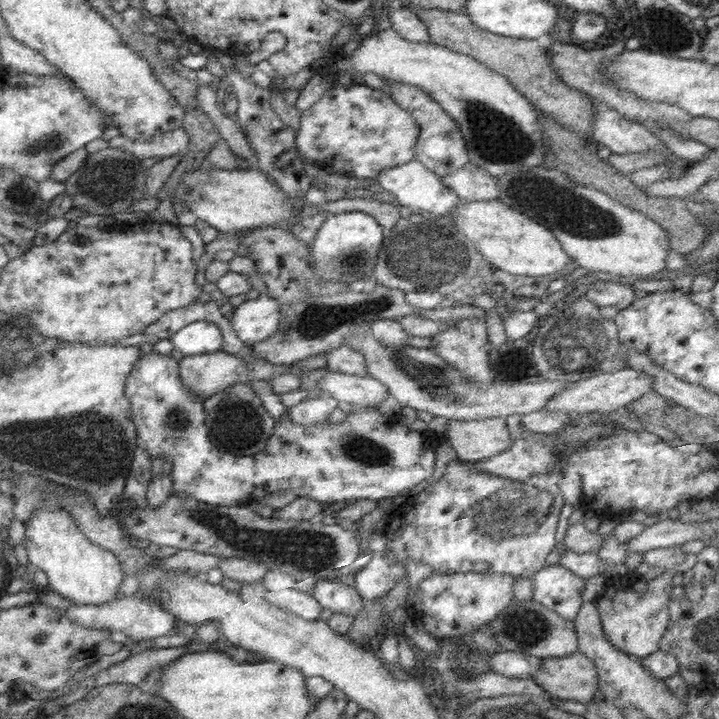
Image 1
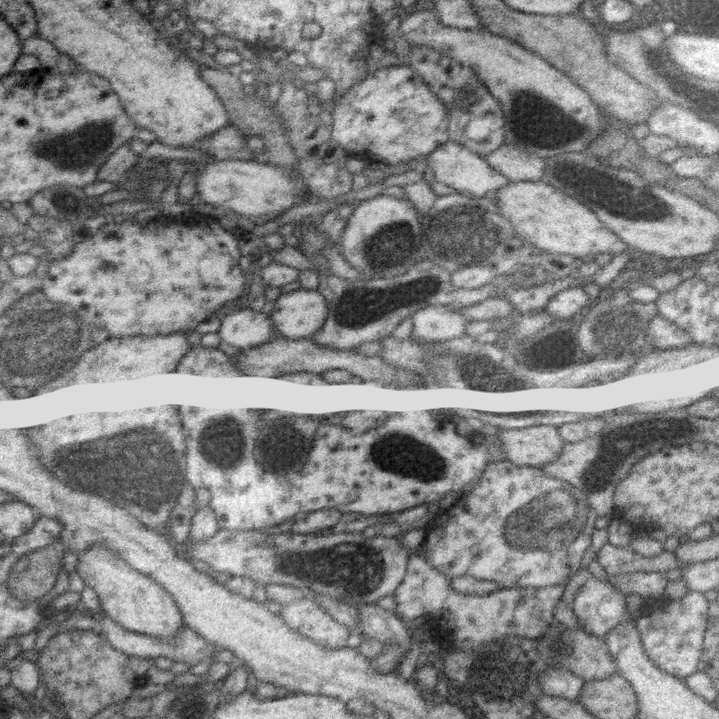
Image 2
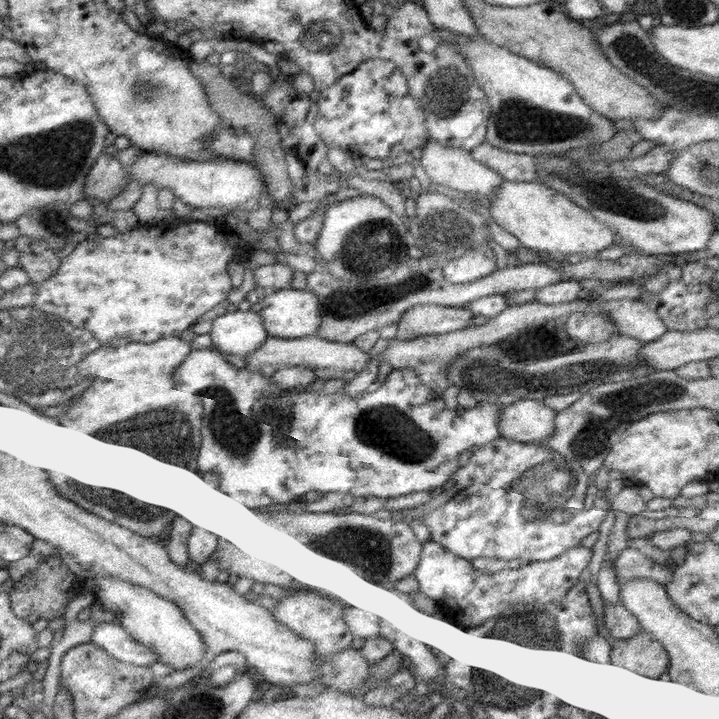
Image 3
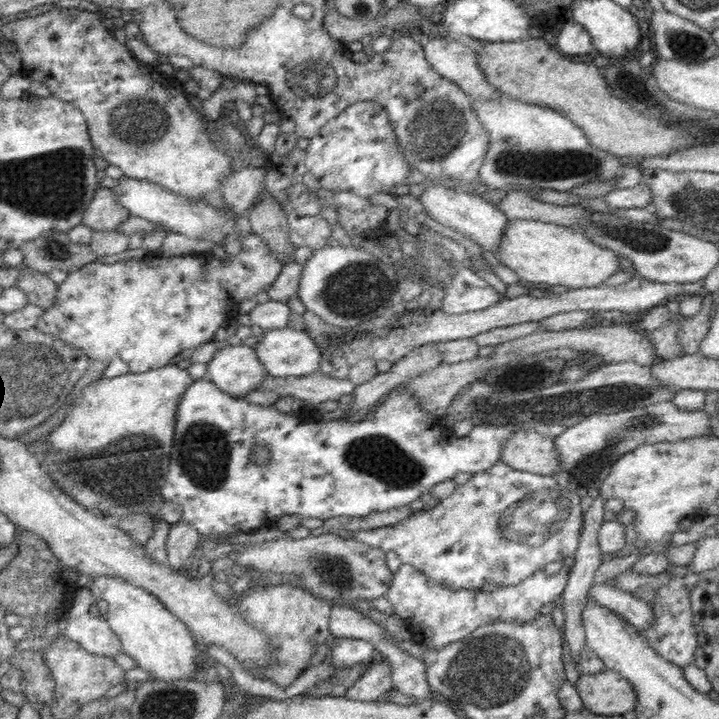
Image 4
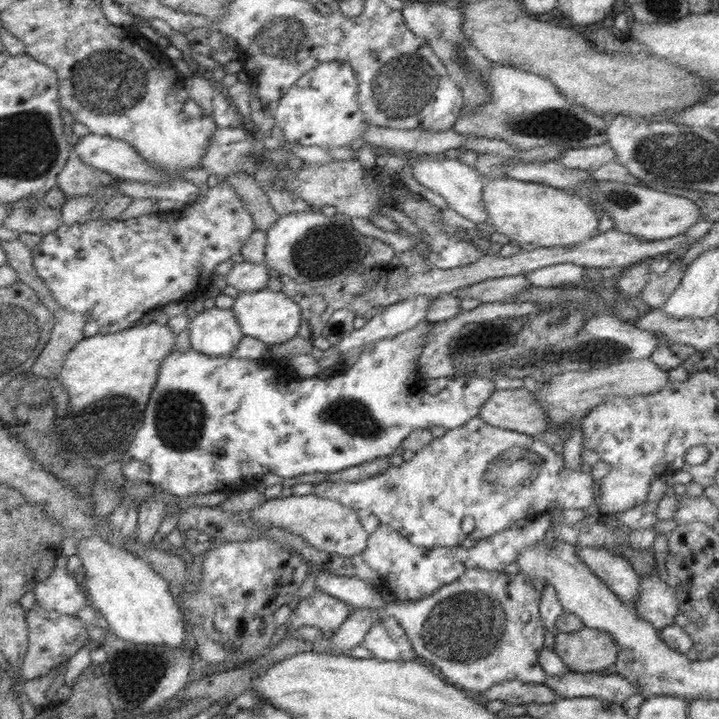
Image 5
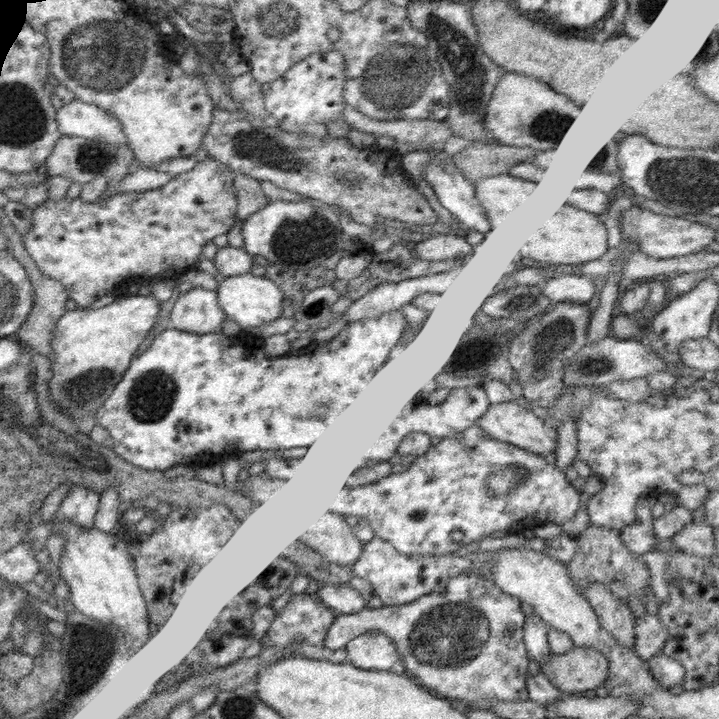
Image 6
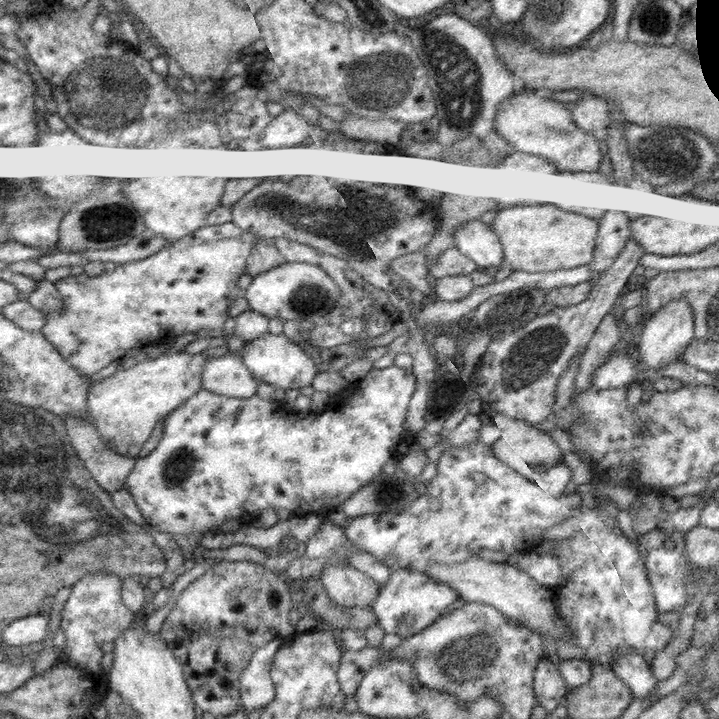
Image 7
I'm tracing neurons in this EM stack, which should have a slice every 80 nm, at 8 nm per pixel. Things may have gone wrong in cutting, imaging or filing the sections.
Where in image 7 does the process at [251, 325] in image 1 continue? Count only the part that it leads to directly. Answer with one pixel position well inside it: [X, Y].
[275, 359]

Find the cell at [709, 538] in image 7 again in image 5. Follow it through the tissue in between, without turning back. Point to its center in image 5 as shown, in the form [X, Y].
[691, 510]

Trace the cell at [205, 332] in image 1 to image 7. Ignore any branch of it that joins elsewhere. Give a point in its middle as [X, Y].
[226, 376]

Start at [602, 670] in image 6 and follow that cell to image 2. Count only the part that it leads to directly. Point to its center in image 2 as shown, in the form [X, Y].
[612, 701]

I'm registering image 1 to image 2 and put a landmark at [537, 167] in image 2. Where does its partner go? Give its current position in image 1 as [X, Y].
[499, 189]

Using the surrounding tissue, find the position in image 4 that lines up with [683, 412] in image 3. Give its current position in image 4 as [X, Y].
[676, 444]

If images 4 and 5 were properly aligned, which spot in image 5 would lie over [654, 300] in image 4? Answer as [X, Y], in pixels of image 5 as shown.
[625, 256]

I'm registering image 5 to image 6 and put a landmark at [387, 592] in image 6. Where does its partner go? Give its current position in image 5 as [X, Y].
[402, 584]

